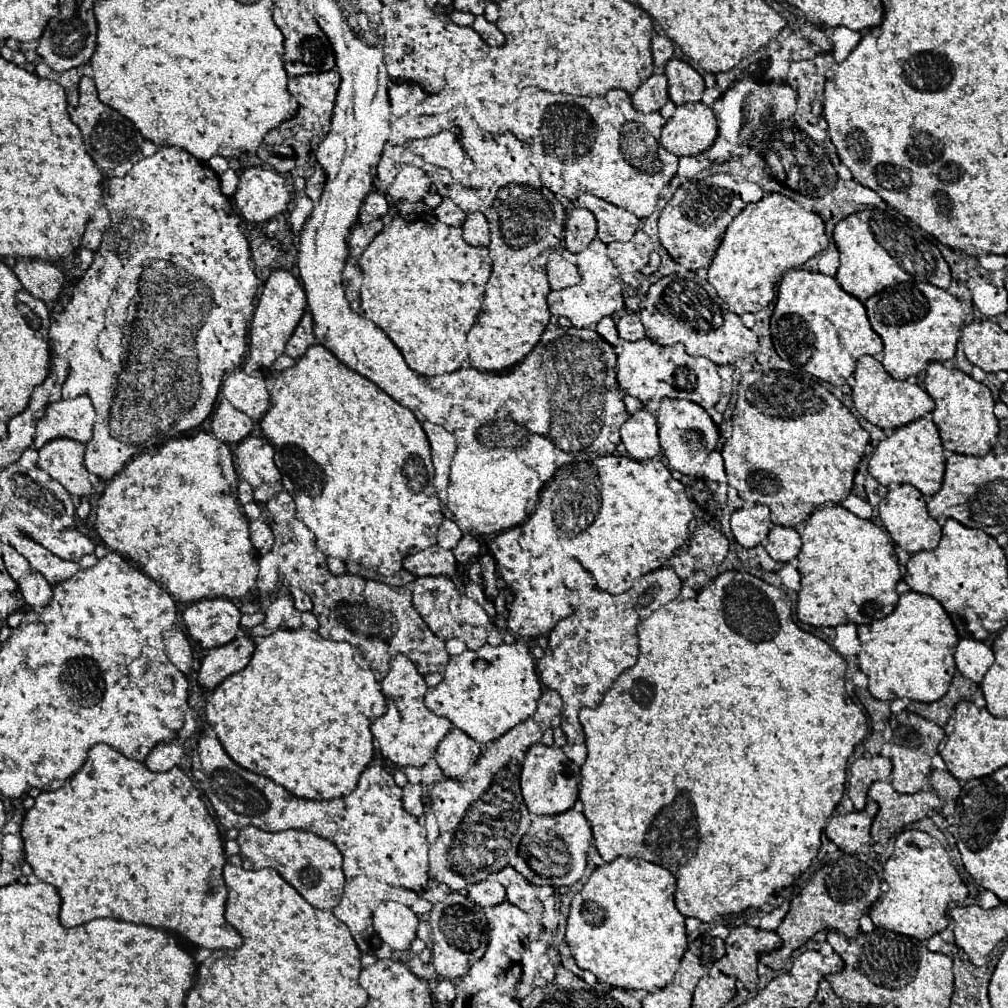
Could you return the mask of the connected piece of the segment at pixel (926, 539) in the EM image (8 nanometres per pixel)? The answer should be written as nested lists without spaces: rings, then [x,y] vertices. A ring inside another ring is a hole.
[[[896,485],[878,503],[878,517],[890,539],[908,553],[934,549],[940,541],[940,529],[934,517],[928,515],[922,495],[912,485]]]

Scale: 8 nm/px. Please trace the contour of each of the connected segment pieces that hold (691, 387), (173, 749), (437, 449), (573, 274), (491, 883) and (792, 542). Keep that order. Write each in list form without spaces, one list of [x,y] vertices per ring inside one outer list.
[[[648,337],[640,341],[624,341],[614,349],[616,353],[616,383],[622,393],[638,399],[650,413],[654,413],[662,399],[686,399],[702,409],[710,411],[720,399],[720,377],[718,365],[706,357],[692,357],[684,353],[684,345],[676,343],[670,347],[656,345]]]
[[[164,741],[164,743],[156,745],[156,747],[148,753],[148,757],[144,759],[144,763],[146,763],[148,769],[152,769],[152,771],[168,771],[168,769],[172,769],[172,767],[176,765],[178,753],[180,753],[180,749],[178,749],[172,741]]]
[[[430,421],[422,423],[422,429],[426,431],[432,447],[432,463],[434,463],[434,485],[444,499],[444,489],[446,489],[446,477],[450,469],[450,461],[456,453],[456,439],[440,425],[434,425]]]
[[[552,251],[548,257],[548,279],[552,289],[564,289],[578,281],[578,271],[562,259],[560,251]]]
[[[492,877],[478,881],[468,887],[468,895],[472,901],[476,901],[480,907],[494,907],[504,901],[504,887],[496,883]]]
[[[774,525],[764,539],[764,547],[772,559],[792,561],[800,553],[800,537],[794,527]]]

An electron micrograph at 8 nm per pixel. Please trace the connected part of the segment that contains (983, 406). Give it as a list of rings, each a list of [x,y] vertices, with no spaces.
[[[930,361],[924,367],[926,375],[926,393],[934,399],[934,425],[940,431],[940,439],[944,449],[966,455],[984,455],[996,443],[998,437],[998,419],[992,413],[992,397],[990,391],[974,381],[970,375],[954,369],[950,363]]]

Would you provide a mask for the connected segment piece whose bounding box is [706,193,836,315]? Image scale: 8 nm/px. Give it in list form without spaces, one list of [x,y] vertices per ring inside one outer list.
[[[768,193],[758,203],[748,203],[740,215],[730,221],[706,269],[708,283],[718,291],[732,313],[758,311],[774,297],[776,277],[790,267],[806,263],[829,245],[836,247],[834,237],[824,233],[822,219],[814,211],[800,209],[800,205],[786,195]]]

